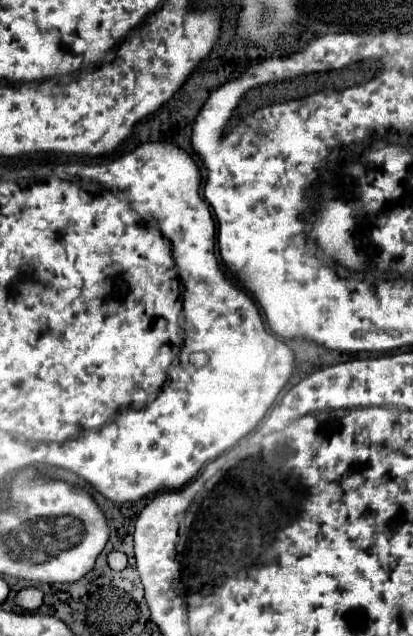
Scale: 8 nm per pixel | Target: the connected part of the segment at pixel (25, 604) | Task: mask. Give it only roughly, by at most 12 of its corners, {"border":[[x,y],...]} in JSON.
{"border":[[36,587],[18,591],[16,605],[24,611],[36,611],[44,593]]}

